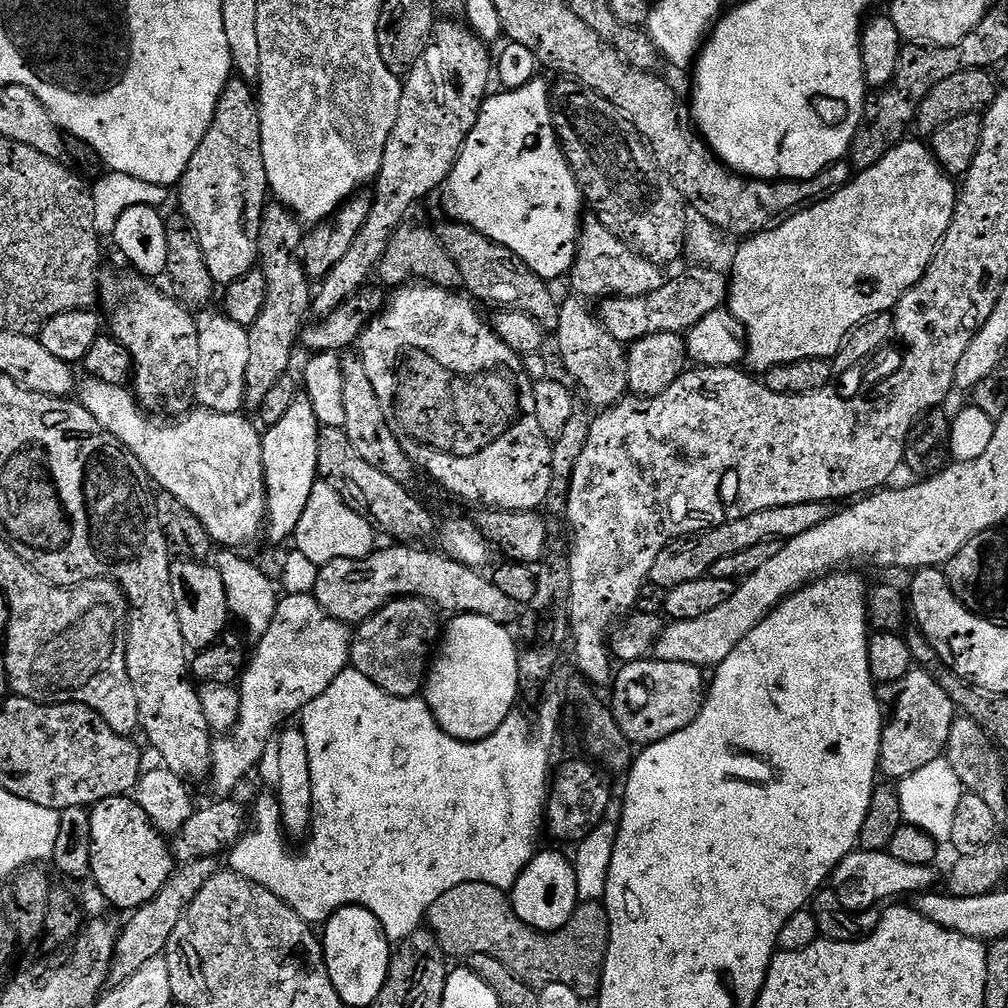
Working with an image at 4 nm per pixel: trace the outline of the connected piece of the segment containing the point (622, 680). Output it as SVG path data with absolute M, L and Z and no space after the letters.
M655 658L624 664L610 685L610 707L616 724L636 746L657 744L670 734L678 734L704 709L706 676L701 668L686 662L666 662Z

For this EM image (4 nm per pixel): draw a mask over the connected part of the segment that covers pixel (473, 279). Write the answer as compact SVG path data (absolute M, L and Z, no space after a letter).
M444 222L441 228L435 229L435 233L442 246L446 246L446 254L454 258L454 266L458 266L460 271L460 283L473 300L481 305L500 304L496 306L524 312L537 320L541 328L555 330L559 322L560 304L548 289L551 288L549 281L533 274L509 248L465 224Z

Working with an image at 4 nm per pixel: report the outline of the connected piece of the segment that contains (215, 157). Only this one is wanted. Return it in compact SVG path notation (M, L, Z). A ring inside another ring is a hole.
M243 78L229 79L228 85L224 87L218 98L218 106L210 130L206 138L202 138L198 150L194 150L194 158L190 158L190 166L186 166L178 191L180 191L179 211L196 231L196 237L202 246L202 254L206 258L206 266L217 285L233 284L247 272L253 271L257 267L260 254L258 250L260 220L264 217L270 189L266 178L266 166L262 162L260 105L257 93L249 81Z

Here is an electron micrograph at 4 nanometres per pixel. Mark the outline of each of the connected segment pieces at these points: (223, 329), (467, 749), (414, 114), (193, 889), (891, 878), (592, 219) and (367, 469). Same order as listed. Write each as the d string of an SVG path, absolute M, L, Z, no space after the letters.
M223 314L217 316L217 320L212 320L209 324L200 324L195 403L210 412L239 413L244 408L246 361L250 355L248 329L238 326L238 322Z
M347 667L342 674L338 674L338 678L334 678L334 682L330 682L330 686L326 686L326 690L318 698L314 698L314 702L310 702L304 708L302 713L302 727L306 734L306 742L310 750L310 778L314 786L314 810L312 811L312 830L307 837L305 846L301 852L291 852L288 849L289 841L286 839L286 833L280 823L280 802L275 795L268 794L268 796L260 796L256 800L256 809L251 809L250 812L250 827L245 831L244 835L240 837L240 841L233 845L230 850L230 857L232 856L232 864L230 864L231 871L237 872L242 878L246 878L250 882L254 882L258 886L262 886L266 890L270 890L270 894L274 894L282 902L286 902L291 906L307 924L313 926L323 925L339 908L346 906L362 906L366 910L370 910L370 914L374 914L374 918L378 918L378 922L382 926L382 930L388 935L389 941L399 942L410 938L415 932L421 931L422 925L425 923L430 906L434 906L434 902L438 902L438 898L442 898L442 894L446 894L446 890L454 890L454 886L462 886L466 882L482 882L489 884L495 888L503 888L510 890L514 886L514 882L522 874L522 870L527 866L532 857L538 851L536 839L540 836L540 828L545 827L546 824L546 809L548 807L548 793L550 791L550 772L548 776L548 767L552 764L552 743L556 740L556 723L560 720L560 700L556 696L548 696L540 704L540 728L535 728L526 717L520 713L520 710L514 710L507 718L506 722L502 722L502 726L498 726L498 730L494 730L494 734L490 734L490 738L485 740L456 740L452 736L446 734L446 730L442 730L442 726L438 726L438 722L434 718L434 714L429 710L427 702L423 698L398 698L383 692L378 686L374 686L374 682L370 682L370 678L366 678L366 674L358 674L358 670L354 667Z
M444 18L437 19L424 52L418 58L418 62L414 62L414 66L403 81L404 89L402 102L398 106L398 122L394 122L394 130L390 130L386 150L382 154L382 166L378 183L375 185L376 192L374 191L372 196L370 218L366 218L366 226L362 226L358 238L354 238L354 246L346 250L342 262L338 262L338 266L334 266L334 270L330 270L330 274L325 276L315 289L312 312L317 317L329 316L335 308L342 306L353 294L365 287L371 281L368 280L371 276L373 279L374 273L380 267L382 254L386 254L386 246L392 240L392 233L405 223L407 216L404 215L419 200L426 199L431 192L439 193L447 185L448 175L456 165L462 146L480 116L480 107L489 95L488 79L491 81L494 76L494 56L493 53L488 53L489 45L477 37L468 26L460 24Z
M207 856L189 864L179 865L168 880L168 885L150 902L146 902L129 915L132 917L125 922L124 928L122 924L116 938L116 953L112 959L110 973L113 985L121 984L126 978L142 970L142 966L146 966L150 958L164 955L164 948L170 942L170 934L174 934L174 926L178 926L182 914L190 906L190 902L194 902L198 890L202 890L202 886L206 886L206 882L210 882L210 878L214 878L214 874L221 871L220 862L215 856Z
M857 850L832 870L830 888L835 892L838 902L846 906L846 910L859 914L875 909L885 902L904 898L900 896L910 895L911 897L913 894L924 894L935 889L937 887L936 870L931 864L910 866L906 862L898 862L898 858L891 856L887 850L883 852Z
M595 214L583 217L580 226L580 237L576 243L576 261L570 273L572 292L580 297L584 292L584 284L612 284L616 288L612 296L621 292L639 292L641 296L658 290L664 284L665 273L662 274L657 265L652 264L645 256L633 252L628 244L610 232Z
M321 427L318 442L319 479L325 484L334 486L338 494L350 507L355 508L370 521L372 527L393 536L396 542L424 542L424 539L435 530L436 524L424 504L416 496L411 496L405 485L394 482L382 470L374 470L366 458L358 458L350 438L346 438L343 427Z

